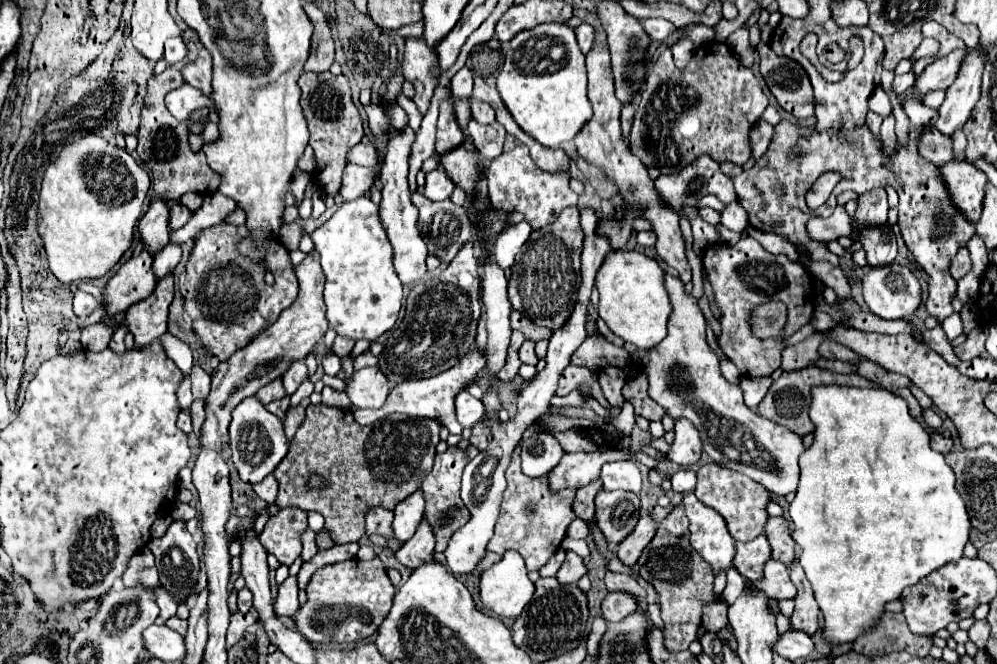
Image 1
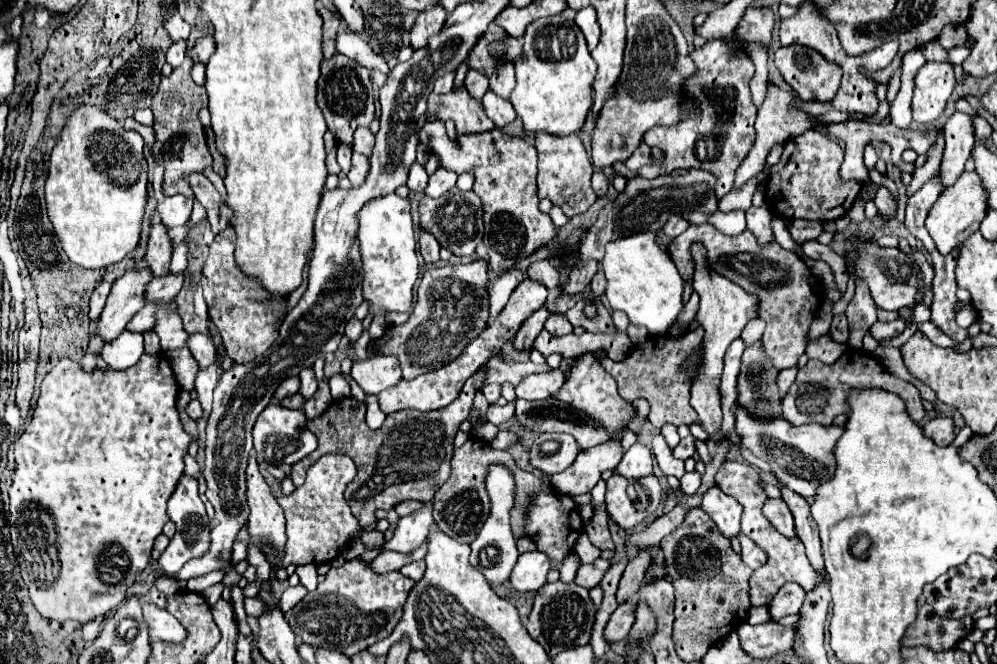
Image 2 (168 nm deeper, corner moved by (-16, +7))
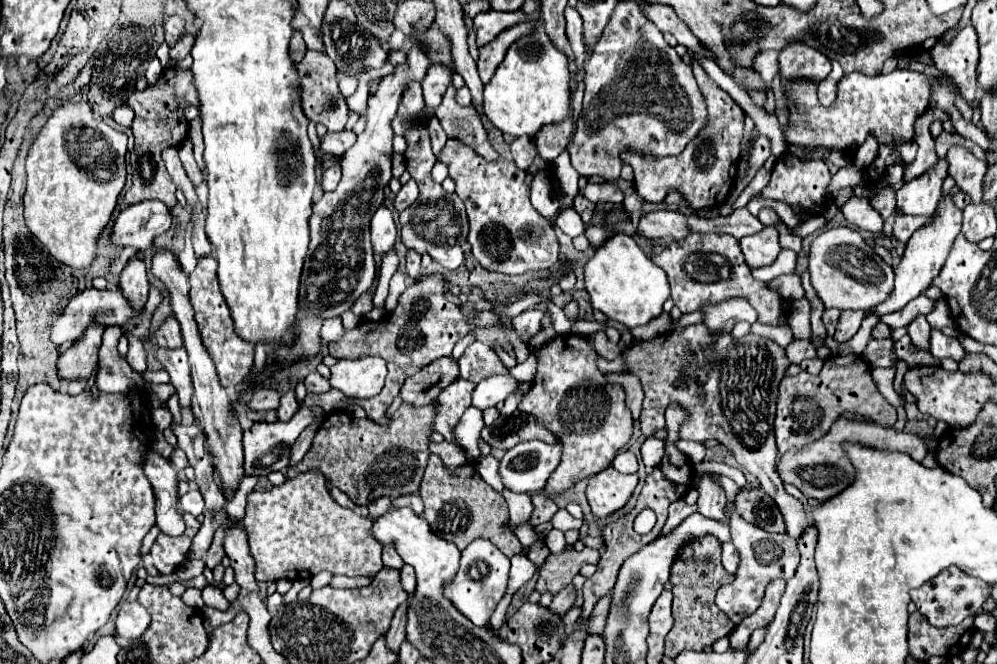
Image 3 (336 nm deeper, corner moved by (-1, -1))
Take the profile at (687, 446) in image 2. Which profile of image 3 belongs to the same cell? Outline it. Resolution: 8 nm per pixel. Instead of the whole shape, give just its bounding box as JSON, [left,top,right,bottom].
[715,504,799,624]

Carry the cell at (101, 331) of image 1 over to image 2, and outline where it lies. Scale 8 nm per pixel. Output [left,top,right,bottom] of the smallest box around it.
[128,302,156,332]

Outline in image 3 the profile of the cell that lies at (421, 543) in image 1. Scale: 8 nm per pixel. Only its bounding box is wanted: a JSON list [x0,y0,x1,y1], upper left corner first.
[329,576,371,588]

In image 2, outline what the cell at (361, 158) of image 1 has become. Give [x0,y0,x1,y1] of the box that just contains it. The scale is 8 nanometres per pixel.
[354,128,374,156]

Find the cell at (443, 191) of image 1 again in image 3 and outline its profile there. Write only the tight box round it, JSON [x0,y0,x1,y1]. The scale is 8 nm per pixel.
[393,180,419,212]

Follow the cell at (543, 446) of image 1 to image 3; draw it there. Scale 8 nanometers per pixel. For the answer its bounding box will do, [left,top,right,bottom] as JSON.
[499,440,561,494]

